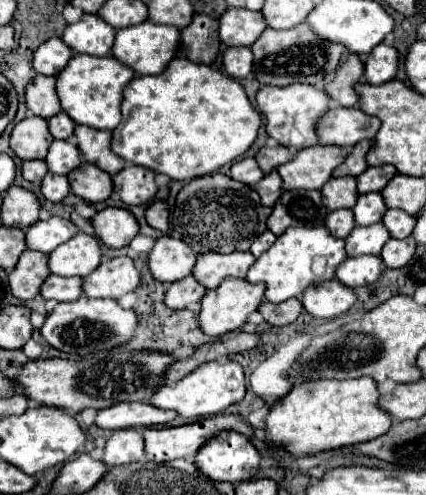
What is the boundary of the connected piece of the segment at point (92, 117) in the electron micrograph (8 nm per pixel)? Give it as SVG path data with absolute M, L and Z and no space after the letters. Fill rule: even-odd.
M77 53L57 75L57 95L61 99L61 109L79 125L89 125L93 129L115 129L121 121L123 89L133 77L133 69L121 65L121 61L111 55L93 57Z

